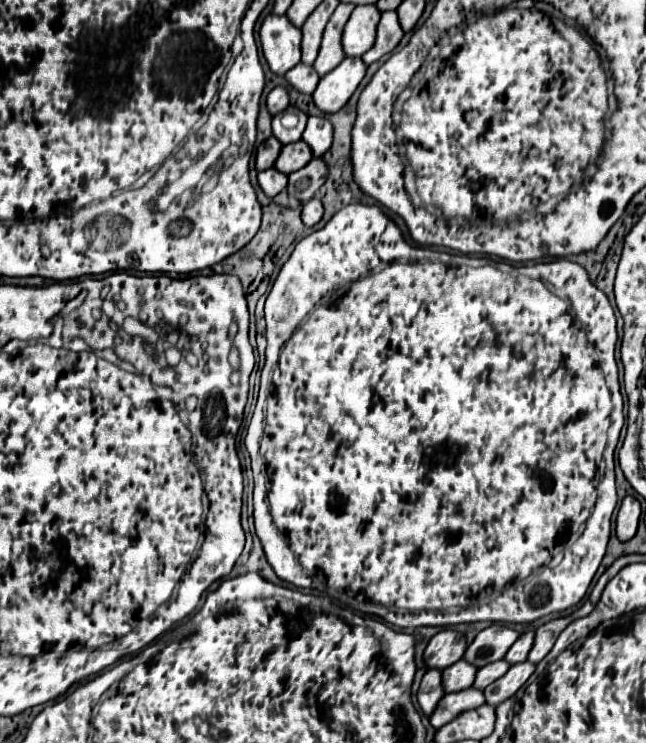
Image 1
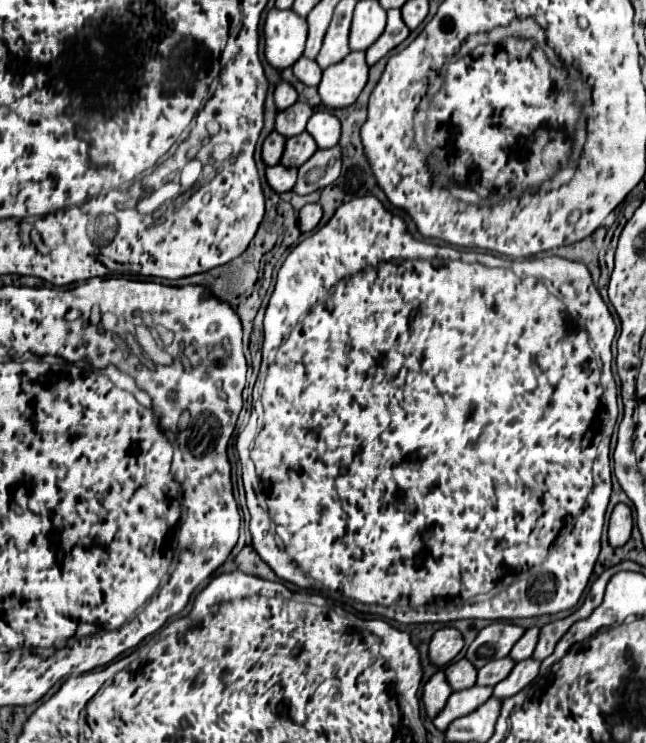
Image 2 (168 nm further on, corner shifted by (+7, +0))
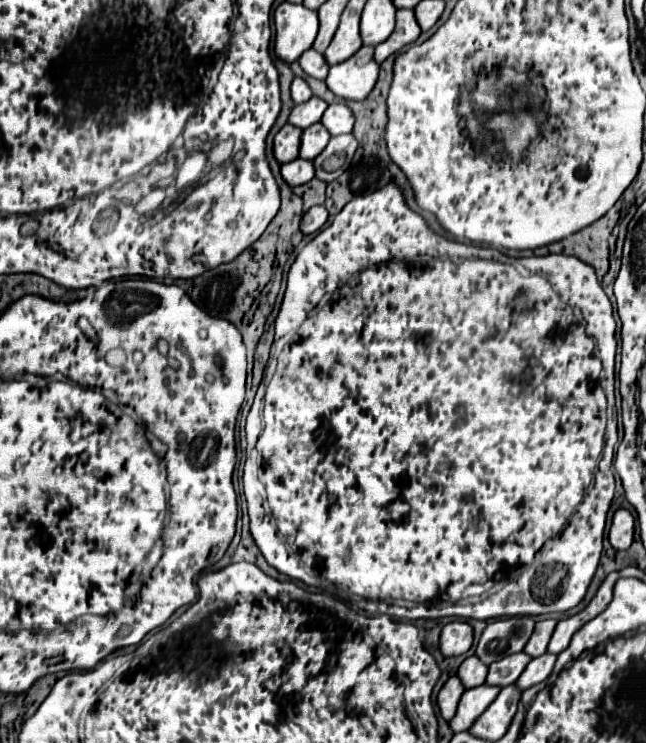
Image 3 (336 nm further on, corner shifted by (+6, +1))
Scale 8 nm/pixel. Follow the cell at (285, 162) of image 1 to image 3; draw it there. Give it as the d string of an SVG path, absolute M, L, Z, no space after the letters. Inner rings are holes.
M315 123L311 127L307 127L303 131L303 137L301 137L301 153L299 157L301 159L315 159L329 143L331 135L329 131L325 131L325 127L321 123Z

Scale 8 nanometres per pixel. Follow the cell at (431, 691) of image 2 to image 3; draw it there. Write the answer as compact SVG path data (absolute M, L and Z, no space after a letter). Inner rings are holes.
M451 677L443 685L443 689L439 691L439 695L437 695L437 707L439 707L441 717L445 721L451 721L453 715L457 713L457 703L459 703L463 691L465 691L465 687L463 687L463 683L461 683L459 677Z

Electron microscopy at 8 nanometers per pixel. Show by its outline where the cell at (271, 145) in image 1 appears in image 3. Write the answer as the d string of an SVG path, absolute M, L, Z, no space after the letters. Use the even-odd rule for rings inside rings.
M285 125L277 135L275 135L275 141L273 141L273 153L277 157L279 163L289 163L293 159L299 157L299 145L301 145L301 129L299 127L293 127L293 125Z

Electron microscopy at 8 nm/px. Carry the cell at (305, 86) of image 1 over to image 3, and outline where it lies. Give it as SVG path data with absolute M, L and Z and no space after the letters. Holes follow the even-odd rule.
M309 49L305 51L301 57L299 57L299 63L303 67L303 71L315 79L325 79L327 73L329 73L329 65L323 57L323 53L315 51L315 49Z

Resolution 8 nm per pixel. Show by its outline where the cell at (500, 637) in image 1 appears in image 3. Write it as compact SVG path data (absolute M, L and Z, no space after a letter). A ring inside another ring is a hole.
M509 617L495 621L485 627L475 655L485 665L491 665L497 659L519 653L527 645L533 627L535 627L533 617Z

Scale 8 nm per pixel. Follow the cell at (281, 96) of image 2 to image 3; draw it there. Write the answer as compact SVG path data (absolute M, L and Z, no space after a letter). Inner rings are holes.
M295 77L295 79L293 79L291 95L293 95L293 101L295 101L295 103L303 103L303 101L307 101L309 97L313 97L309 85L307 85L305 79L301 79L301 77Z

